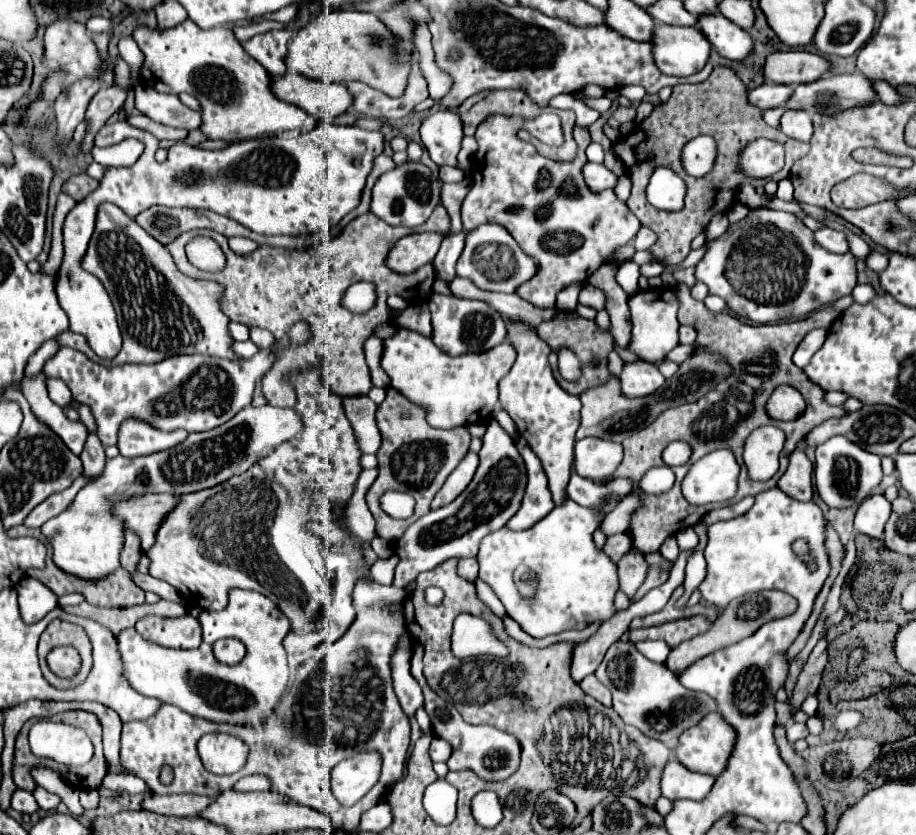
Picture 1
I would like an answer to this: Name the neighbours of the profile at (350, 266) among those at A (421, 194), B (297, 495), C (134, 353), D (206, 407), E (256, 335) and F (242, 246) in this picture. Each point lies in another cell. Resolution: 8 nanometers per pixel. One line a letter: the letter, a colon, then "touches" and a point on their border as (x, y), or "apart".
A: touches (388, 223)
B: touches (321, 381)
C: touches (200, 278)
D: touches (272, 365)
E: touches (266, 329)
F: touches (236, 251)

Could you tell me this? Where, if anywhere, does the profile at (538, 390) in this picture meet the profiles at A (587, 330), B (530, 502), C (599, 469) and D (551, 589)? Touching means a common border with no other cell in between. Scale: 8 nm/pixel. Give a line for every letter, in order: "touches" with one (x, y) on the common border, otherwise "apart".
A: touches (551, 368)
B: touches (542, 467)
C: touches (574, 457)
D: touches (561, 502)

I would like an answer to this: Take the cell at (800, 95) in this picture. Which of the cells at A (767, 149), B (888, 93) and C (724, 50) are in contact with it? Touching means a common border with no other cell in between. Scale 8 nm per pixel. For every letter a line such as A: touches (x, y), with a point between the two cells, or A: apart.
A: apart
B: touches (875, 90)
C: apart

